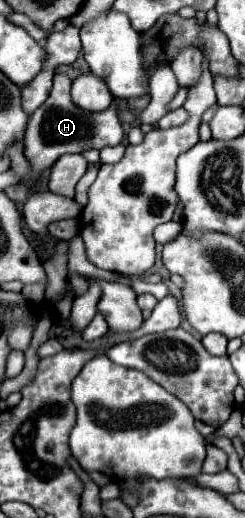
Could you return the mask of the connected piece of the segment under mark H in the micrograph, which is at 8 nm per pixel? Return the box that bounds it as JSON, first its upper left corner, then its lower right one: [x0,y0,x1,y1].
[26,74,148,172]

